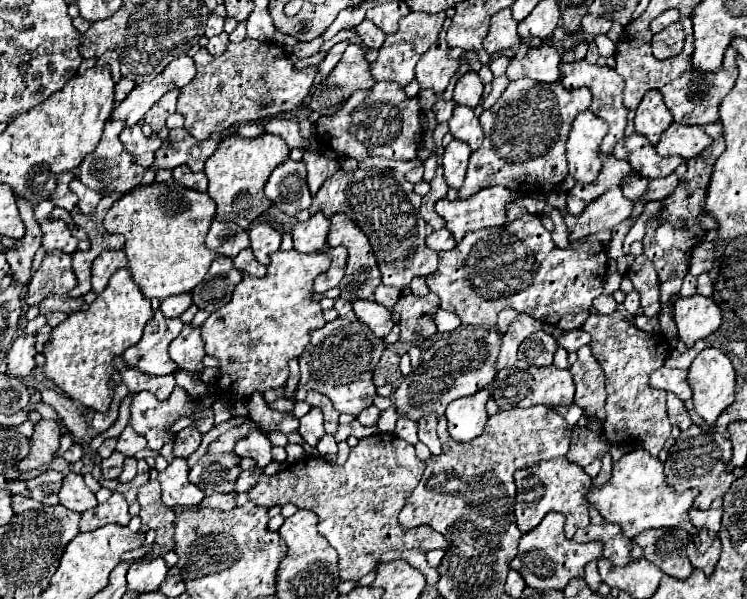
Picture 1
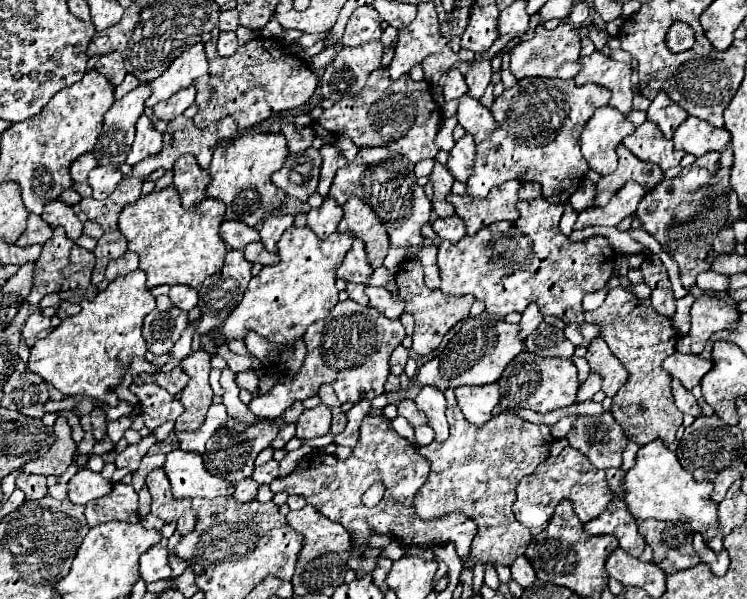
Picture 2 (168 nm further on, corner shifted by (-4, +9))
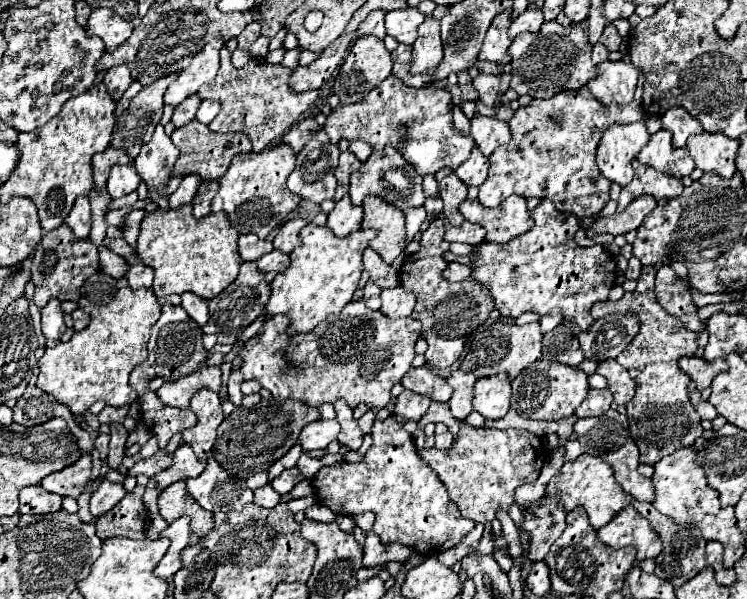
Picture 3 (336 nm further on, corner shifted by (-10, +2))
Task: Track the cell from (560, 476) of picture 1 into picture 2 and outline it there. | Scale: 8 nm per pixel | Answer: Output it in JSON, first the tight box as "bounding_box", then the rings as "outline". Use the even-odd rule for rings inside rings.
{"bounding_box":[513,446,613,536],"outline":[[[567,446],[567,448],[563,448],[563,452],[557,458],[547,458],[545,462],[541,462],[537,466],[537,470],[533,474],[525,476],[519,482],[517,502],[513,506],[513,512],[515,512],[517,520],[529,528],[531,536],[537,536],[539,532],[545,530],[551,516],[555,514],[555,506],[561,500],[571,500],[581,522],[589,522],[607,508],[611,498],[613,498],[613,494],[607,488],[605,472],[595,468],[585,454]]]}

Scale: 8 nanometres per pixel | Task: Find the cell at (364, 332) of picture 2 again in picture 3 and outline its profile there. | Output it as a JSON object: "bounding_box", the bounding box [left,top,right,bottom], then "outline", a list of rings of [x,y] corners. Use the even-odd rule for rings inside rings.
{"bounding_box":[237,299,421,409],"outline":[[[361,299],[347,303],[339,315],[327,317],[327,321],[323,321],[319,327],[309,333],[299,333],[299,337],[287,337],[287,333],[283,333],[285,327],[287,317],[273,317],[259,329],[255,339],[247,341],[239,349],[237,355],[243,359],[241,373],[243,379],[257,379],[275,399],[295,399],[309,407],[345,399],[349,407],[365,403],[369,409],[383,409],[391,401],[391,387],[401,381],[407,369],[411,369],[411,361],[415,357],[413,347],[421,335],[421,325],[413,317],[401,317],[395,321],[387,319],[381,311],[367,309]]]}

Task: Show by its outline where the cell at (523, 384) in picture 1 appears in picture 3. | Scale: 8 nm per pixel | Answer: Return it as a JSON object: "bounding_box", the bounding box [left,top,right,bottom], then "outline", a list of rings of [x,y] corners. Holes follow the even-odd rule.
{"bounding_box":[511,361,589,421],"outline":[[[537,361],[535,365],[523,369],[513,381],[513,395],[511,395],[511,409],[515,409],[525,419],[547,419],[559,421],[575,413],[577,405],[587,397],[589,381],[587,373],[579,367],[569,367],[563,363],[551,361]]]}

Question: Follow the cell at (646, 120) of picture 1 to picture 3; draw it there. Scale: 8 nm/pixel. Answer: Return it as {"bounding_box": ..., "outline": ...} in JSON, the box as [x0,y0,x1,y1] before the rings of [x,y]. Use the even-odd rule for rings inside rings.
{"bounding_box":[661,107,703,147],"outline":[[[671,107],[663,113],[661,117],[663,129],[667,129],[673,135],[673,145],[675,147],[685,147],[685,141],[689,135],[697,135],[703,131],[699,121],[687,113],[683,107]]]}

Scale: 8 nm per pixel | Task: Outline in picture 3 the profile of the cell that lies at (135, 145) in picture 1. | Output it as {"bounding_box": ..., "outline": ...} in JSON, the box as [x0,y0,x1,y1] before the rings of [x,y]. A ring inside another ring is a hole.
{"bounding_box":[133,125,179,209],"outline":[[[157,125],[151,141],[147,145],[143,145],[141,153],[133,161],[139,177],[151,189],[151,199],[161,209],[167,209],[169,201],[165,195],[159,193],[159,189],[169,181],[169,175],[171,175],[171,169],[173,169],[173,163],[177,161],[177,157],[179,157],[179,149],[165,135],[163,125]]]}

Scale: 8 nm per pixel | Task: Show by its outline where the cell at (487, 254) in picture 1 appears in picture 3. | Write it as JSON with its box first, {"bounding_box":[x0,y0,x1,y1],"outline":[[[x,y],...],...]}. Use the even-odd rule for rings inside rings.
{"bounding_box":[469,199,615,331],"outline":[[[543,199],[531,211],[531,217],[535,221],[533,229],[511,239],[509,243],[475,245],[471,251],[473,261],[469,265],[469,279],[475,279],[491,291],[495,309],[499,309],[501,317],[505,319],[517,319],[527,311],[545,315],[559,307],[563,319],[571,319],[581,327],[581,331],[587,331],[593,323],[589,309],[597,301],[605,301],[615,285],[615,257],[603,245],[575,245],[573,235],[579,227],[577,217],[565,217],[547,199]]]}

